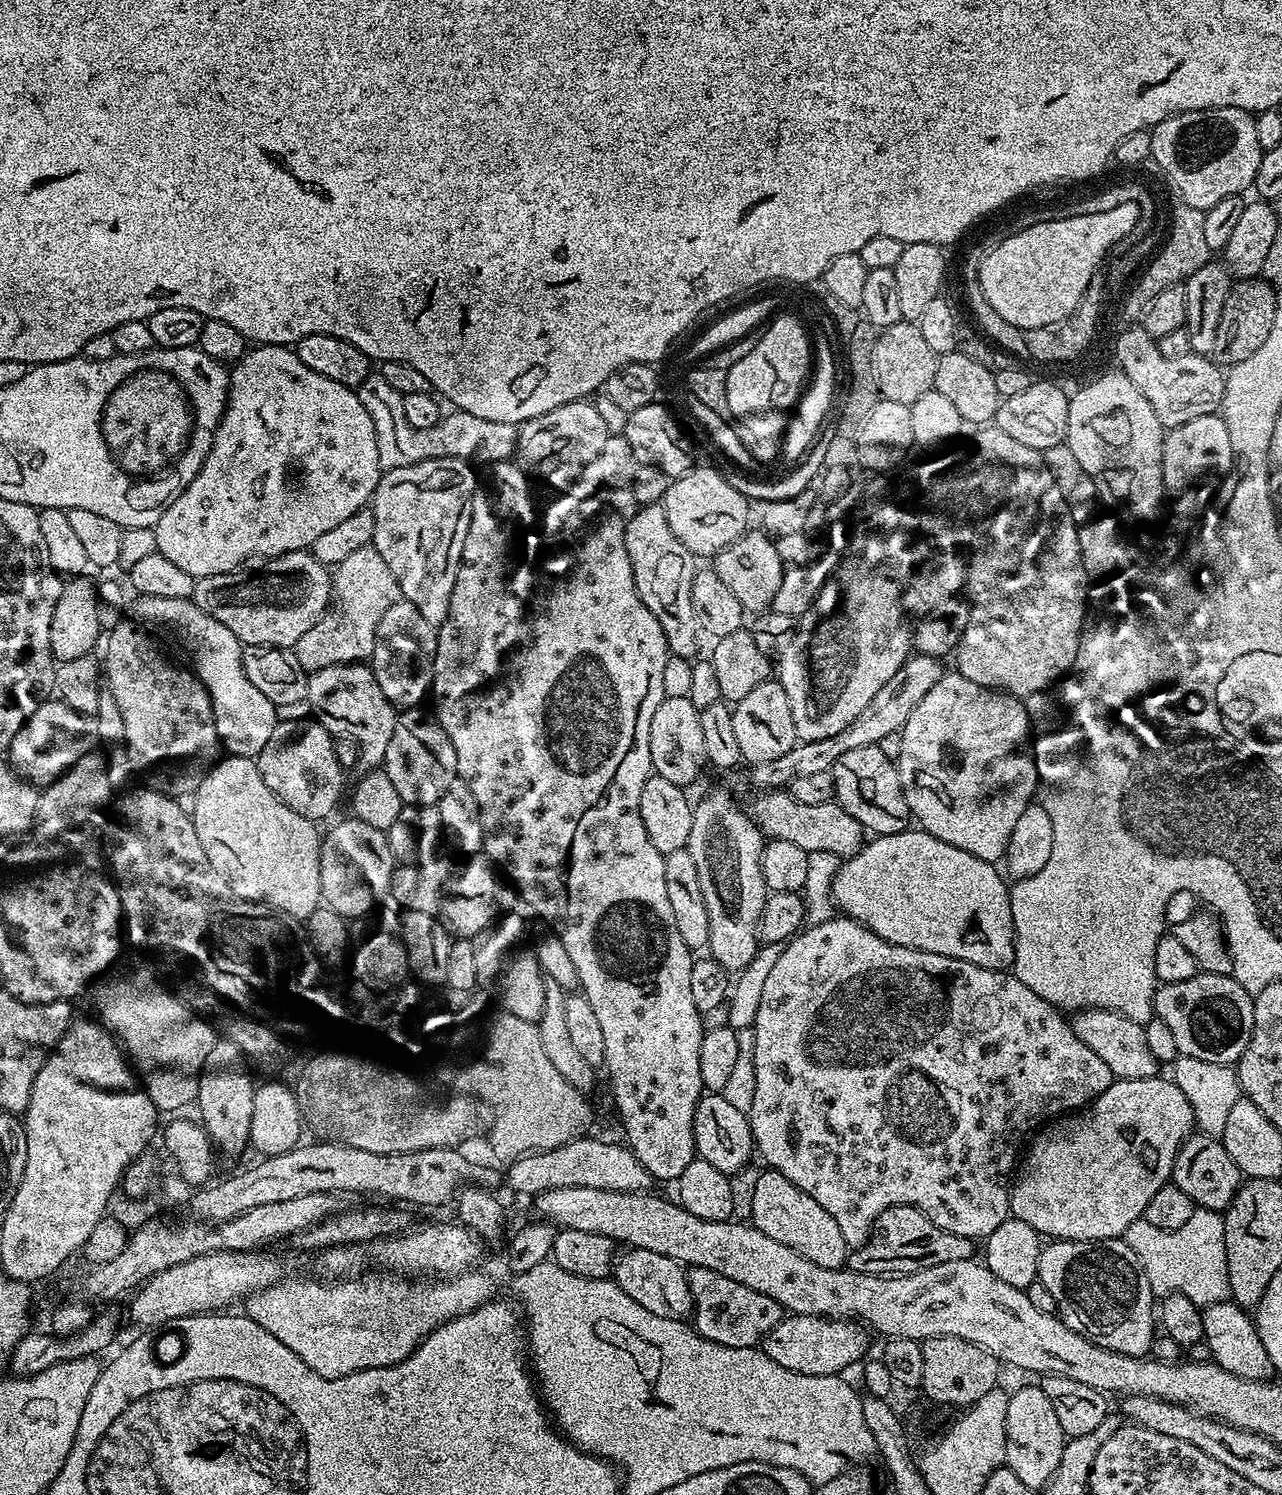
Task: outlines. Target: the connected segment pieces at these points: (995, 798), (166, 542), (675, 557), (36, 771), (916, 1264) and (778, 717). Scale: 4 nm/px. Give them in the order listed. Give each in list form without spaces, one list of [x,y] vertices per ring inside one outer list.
[[[952,670],[931,686],[899,731],[902,750],[895,759],[896,769],[915,823],[917,820],[923,831],[942,842],[950,842],[950,846],[958,846],[989,862],[1003,857],[1022,810],[1033,803],[1038,792],[1030,732],[1028,736],[1028,712],[1020,704],[1023,703],[1017,697],[978,686],[978,682],[970,682],[970,678]]]
[[[283,344],[252,346],[231,369],[226,407],[202,466],[194,474],[192,481],[180,491],[180,495],[168,501],[167,508],[161,512],[158,522],[154,525],[154,548],[166,558],[170,558],[174,566],[197,578],[239,569],[254,556],[269,560],[281,556],[282,553],[303,551],[309,549],[319,535],[333,526],[338,526],[358,509],[365,507],[371,501],[381,475],[378,442],[374,438],[374,422],[370,422],[370,414],[366,414],[366,406],[362,406],[359,395],[353,389],[342,386],[342,382],[334,382],[330,378],[322,378],[322,374],[314,374],[314,370],[305,366],[302,358],[298,358],[298,354],[291,347]]]
[[[663,503],[640,506],[634,518],[625,523],[624,537],[640,597],[655,616],[669,616],[676,623],[664,624],[664,633],[668,635],[668,647],[675,655],[688,656],[688,647],[692,644],[692,623],[696,619],[692,609],[692,587],[698,571],[697,557],[692,555],[689,548],[682,546],[674,530],[670,530]]]
[[[45,698],[30,718],[14,734],[6,753],[11,771],[33,786],[47,786],[70,770],[84,752],[91,752],[101,743],[96,721],[89,713],[74,710],[63,698]]]
[[[909,1204],[890,1206],[878,1214],[868,1240],[861,1248],[851,1249],[847,1267],[863,1276],[905,1276],[930,1266],[942,1266],[944,1262],[962,1262],[973,1259],[973,1241],[966,1236],[950,1234],[942,1230]]]
[[[769,678],[763,680],[761,684],[754,686],[754,690],[750,690],[750,694],[746,694],[746,698],[735,701],[734,707],[732,708],[732,717],[734,718],[734,738],[738,738],[738,750],[745,761],[749,760],[749,765],[765,764],[774,758],[782,758],[787,752],[797,747],[798,741],[796,739],[796,731],[794,730],[794,714],[790,714],[790,698],[786,698],[786,690],[782,690],[779,679]]]

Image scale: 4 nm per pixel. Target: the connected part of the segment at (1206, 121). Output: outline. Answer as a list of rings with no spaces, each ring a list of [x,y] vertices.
[[[1207,108],[1206,110],[1194,110],[1193,112],[1178,112],[1175,116],[1171,116],[1155,124],[1150,131],[1152,133],[1151,163],[1156,163],[1164,171],[1165,178],[1172,183],[1173,190],[1180,195],[1177,197],[1183,203],[1207,210],[1210,206],[1218,206],[1218,202],[1222,202],[1224,198],[1247,193],[1247,188],[1249,191],[1255,185],[1256,175],[1258,174],[1258,162],[1262,162],[1262,154],[1265,148],[1261,146],[1258,140],[1258,126],[1256,125],[1256,117],[1253,113],[1242,110],[1241,108]]]

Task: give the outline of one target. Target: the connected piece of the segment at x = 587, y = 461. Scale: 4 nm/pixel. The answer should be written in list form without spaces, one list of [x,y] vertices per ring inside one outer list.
[[[587,399],[575,400],[566,406],[558,406],[558,410],[550,410],[550,414],[538,414],[538,418],[530,418],[519,425],[515,455],[520,467],[537,481],[545,480],[553,493],[590,500],[602,488],[598,461],[608,436],[595,403]]]

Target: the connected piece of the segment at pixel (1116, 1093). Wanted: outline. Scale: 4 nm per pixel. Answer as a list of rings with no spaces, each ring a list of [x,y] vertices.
[[[1160,1078],[1113,1079],[1111,1086],[1092,1101],[1090,1111],[1092,1113],[1080,1110],[1049,1123],[1044,1130],[1048,1132],[1041,1131],[1031,1141],[1032,1149],[1028,1157],[1027,1152],[1023,1157],[1022,1167],[1011,1185],[1011,1215],[1034,1226],[1041,1237],[1074,1241],[1083,1238],[1088,1242],[1123,1237],[1124,1231],[1143,1217],[1150,1198],[1171,1181],[1176,1152],[1194,1128],[1192,1107],[1186,1102],[1186,1094],[1182,1094],[1179,1083],[1172,1081],[1171,1084]]]

